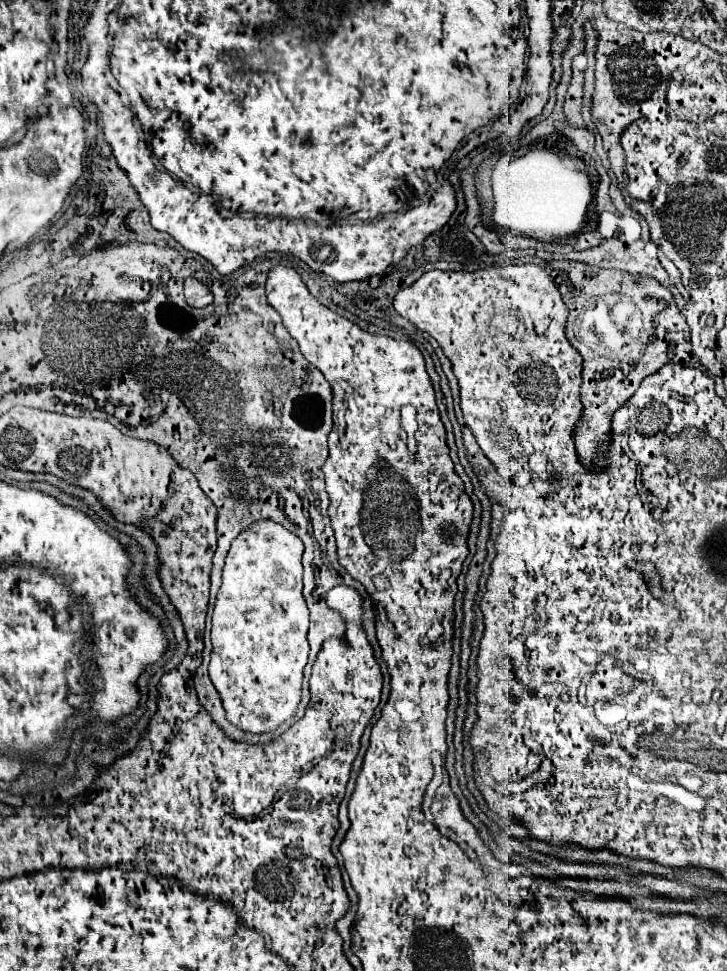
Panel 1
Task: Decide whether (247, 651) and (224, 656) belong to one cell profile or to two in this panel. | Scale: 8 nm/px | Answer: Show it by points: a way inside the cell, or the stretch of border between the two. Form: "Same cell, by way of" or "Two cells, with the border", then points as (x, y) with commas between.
Same cell, by way of (223, 654)

